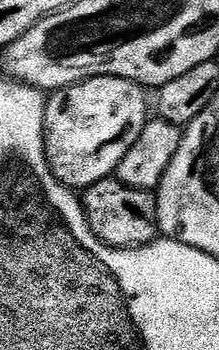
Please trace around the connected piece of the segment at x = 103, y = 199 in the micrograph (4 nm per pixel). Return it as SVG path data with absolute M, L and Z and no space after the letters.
M111 176L90 184L80 201L86 212L86 223L104 244L129 250L132 246L147 246L159 237L158 200L151 191L125 186L117 177Z

